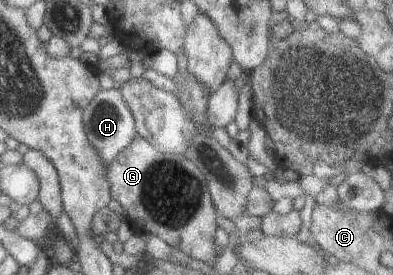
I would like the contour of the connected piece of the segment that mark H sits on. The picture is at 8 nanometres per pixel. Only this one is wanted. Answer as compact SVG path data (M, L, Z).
M118 89L99 90L83 108L82 121L87 141L94 147L98 157L106 166L136 136L134 119Z

